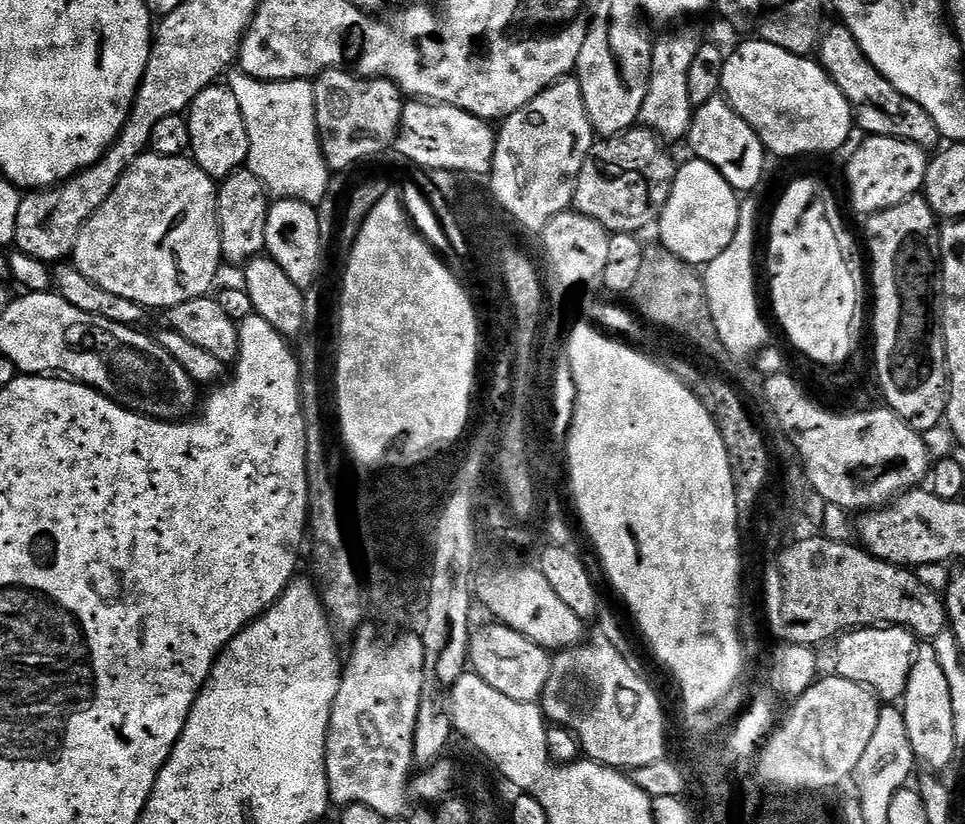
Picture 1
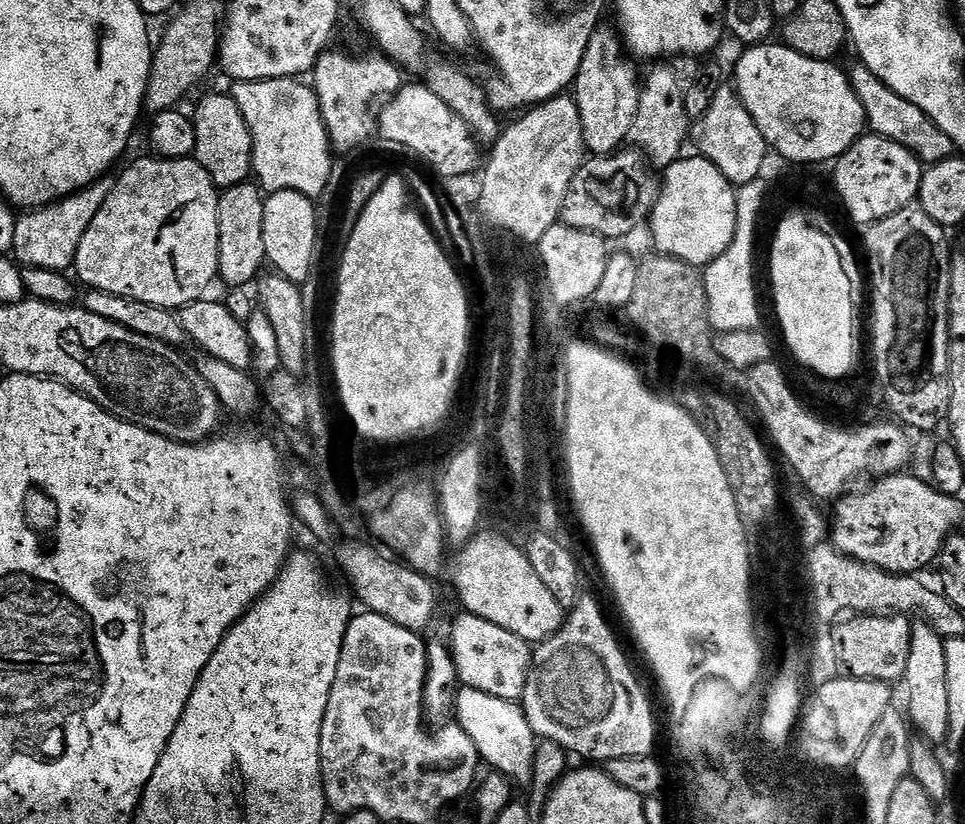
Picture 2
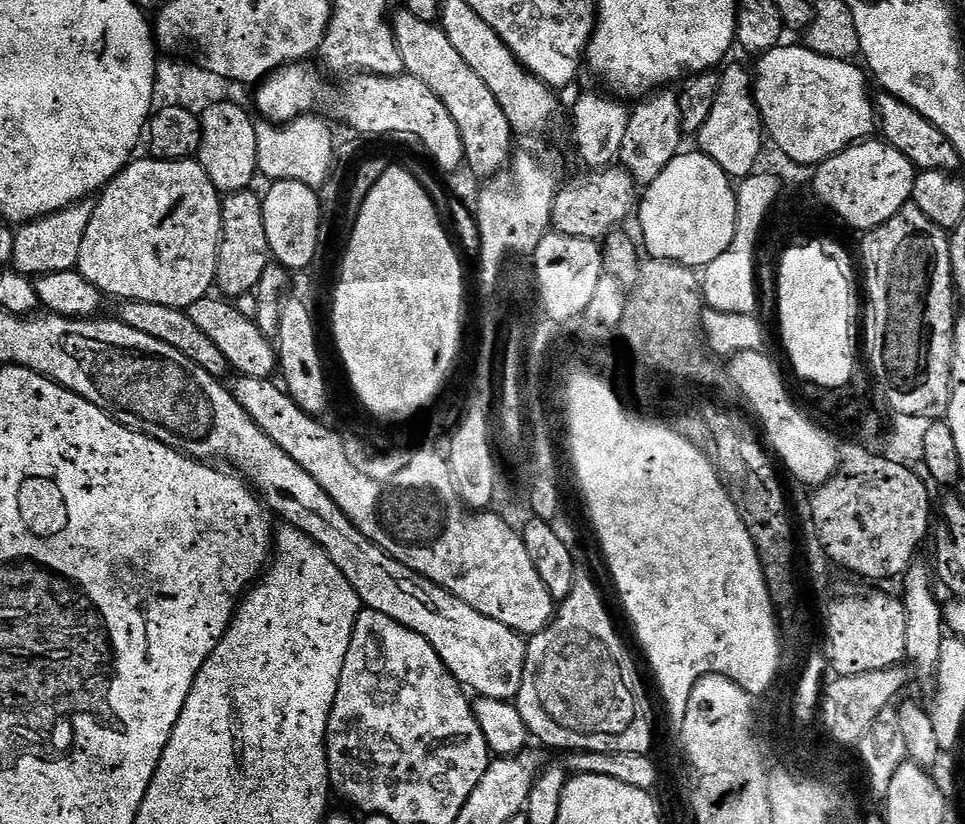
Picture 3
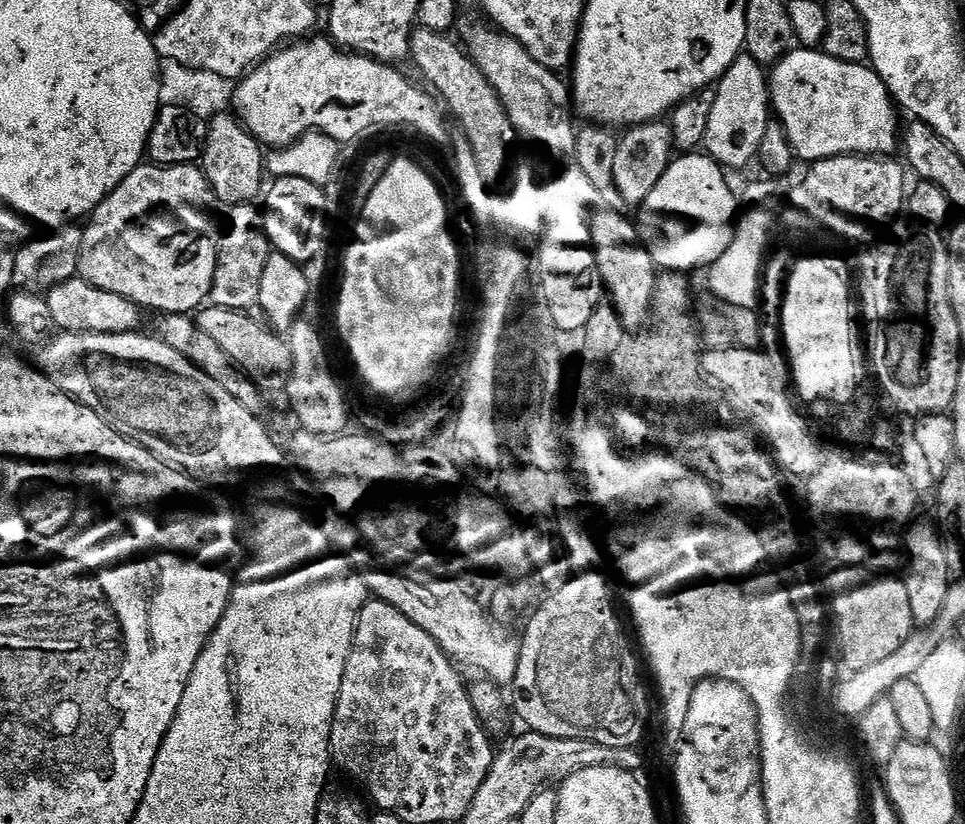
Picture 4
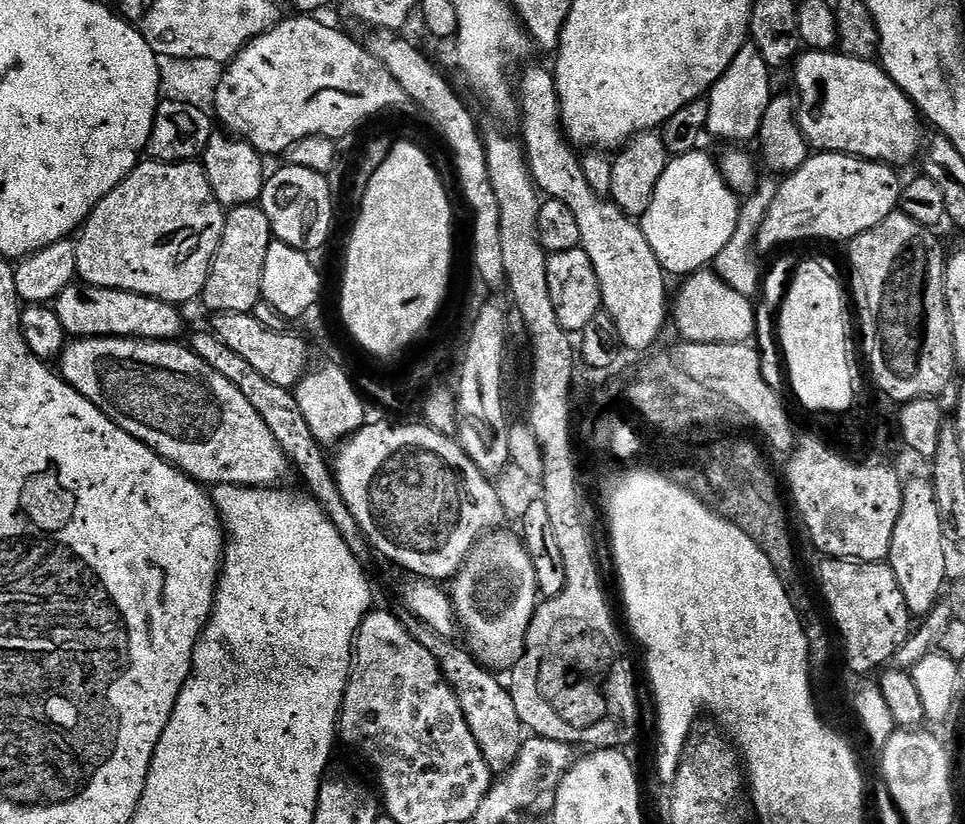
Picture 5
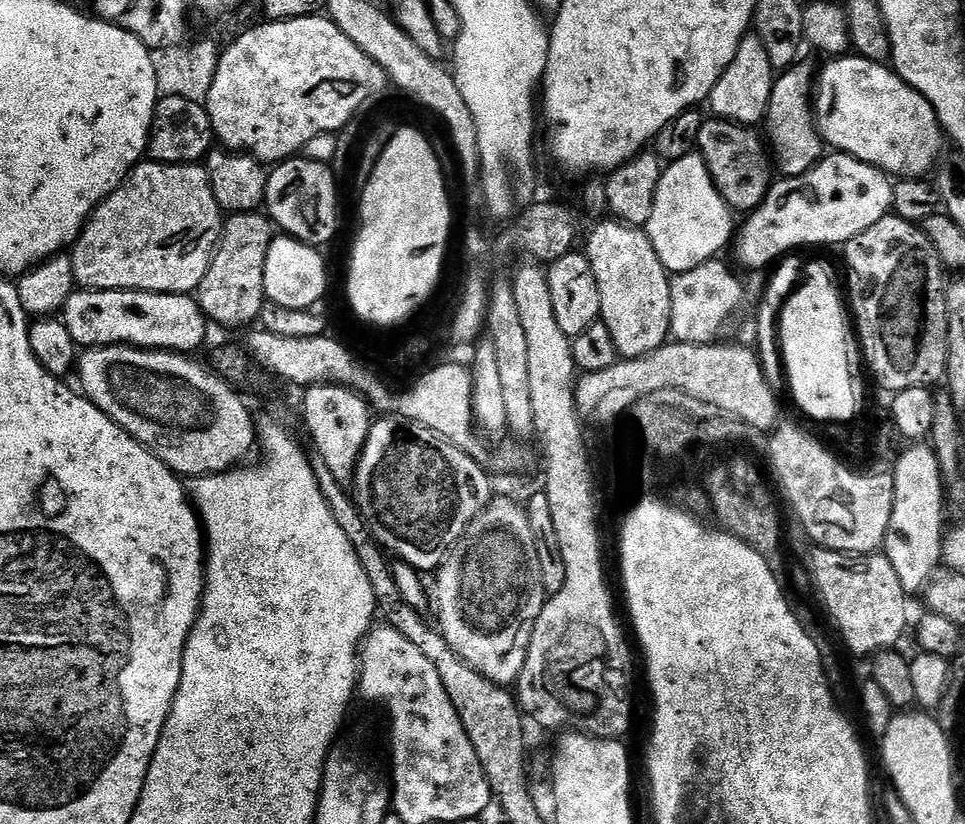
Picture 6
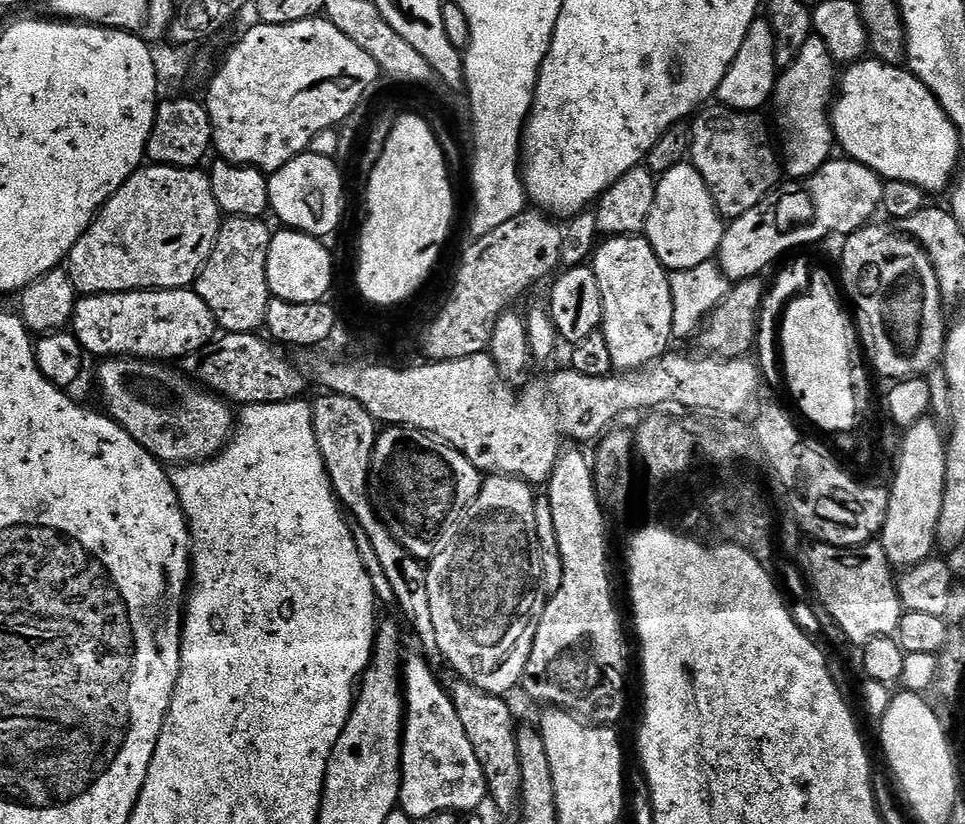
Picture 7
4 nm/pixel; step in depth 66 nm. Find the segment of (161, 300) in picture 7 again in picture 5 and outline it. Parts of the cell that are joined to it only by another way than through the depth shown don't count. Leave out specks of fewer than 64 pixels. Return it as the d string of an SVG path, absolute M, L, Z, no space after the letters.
M73 282L56 297L54 307L65 332L72 338L93 336L126 336L137 340L175 341L184 328L181 309L158 298L113 288L99 288L93 284Z

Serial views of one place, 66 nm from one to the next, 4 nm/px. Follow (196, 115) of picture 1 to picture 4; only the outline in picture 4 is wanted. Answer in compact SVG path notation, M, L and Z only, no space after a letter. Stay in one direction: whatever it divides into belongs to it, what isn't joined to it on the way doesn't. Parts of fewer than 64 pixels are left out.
M227 110L208 120L202 171L221 205L250 204L257 199L255 196L259 194L260 187L262 192L266 184L266 152L260 141L252 137L248 129Z

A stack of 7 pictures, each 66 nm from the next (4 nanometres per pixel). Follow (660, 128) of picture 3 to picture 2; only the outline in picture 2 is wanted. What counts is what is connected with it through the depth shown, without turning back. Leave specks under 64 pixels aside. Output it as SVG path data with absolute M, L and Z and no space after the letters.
M660 62L655 65L656 68L647 77L642 80L642 87L640 89L640 101L638 102L638 114L634 114L634 126L632 127L632 134L630 137L631 143L642 153L645 161L651 164L653 169L666 170L672 163L681 159L684 148L684 143L689 143L690 140L690 121L686 114L686 98L684 97L684 90L686 87L685 81L680 81L680 76L671 68L671 63Z

